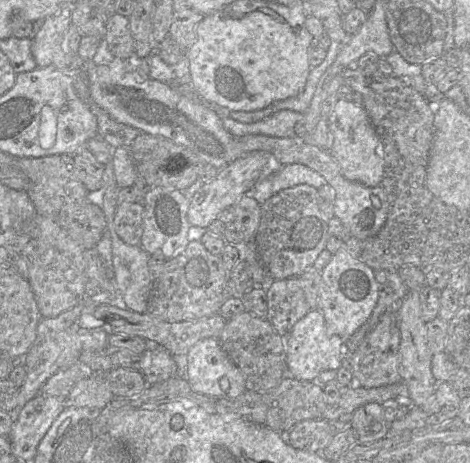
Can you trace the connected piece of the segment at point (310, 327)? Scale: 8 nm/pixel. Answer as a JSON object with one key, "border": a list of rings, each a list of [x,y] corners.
{"border":[[[317,309],[309,310],[294,324],[289,334],[284,338],[288,375],[297,380],[317,382],[321,372],[326,370],[337,371],[345,356],[344,342],[346,338],[335,334],[328,335],[324,316]]]}

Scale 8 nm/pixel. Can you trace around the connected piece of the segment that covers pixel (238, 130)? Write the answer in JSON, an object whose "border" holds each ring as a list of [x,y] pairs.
{"border":[[[201,98],[201,105],[214,111],[222,120],[224,128],[234,137],[265,135],[278,138],[296,137],[294,127],[304,114],[281,110],[272,116],[254,123],[242,123],[230,117],[230,110]]]}

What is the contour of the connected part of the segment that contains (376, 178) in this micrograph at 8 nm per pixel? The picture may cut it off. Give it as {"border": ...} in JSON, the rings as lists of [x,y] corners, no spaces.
{"border":[[[338,100],[328,119],[333,144],[329,153],[338,162],[341,172],[350,181],[365,186],[380,186],[384,178],[382,143],[363,105]]]}

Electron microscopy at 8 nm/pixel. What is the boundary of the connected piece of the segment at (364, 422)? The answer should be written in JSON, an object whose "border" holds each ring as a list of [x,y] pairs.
{"border":[[[376,402],[357,408],[349,422],[360,444],[374,443],[384,438],[391,429],[391,424],[385,419],[383,405]]]}

